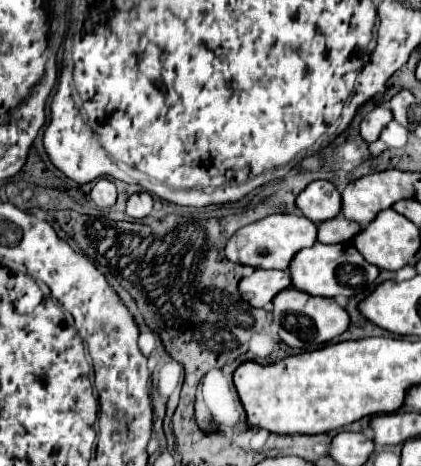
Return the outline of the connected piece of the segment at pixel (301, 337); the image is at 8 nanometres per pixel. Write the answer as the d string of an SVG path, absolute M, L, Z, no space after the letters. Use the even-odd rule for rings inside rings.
M289 287L281 295L275 295L273 311L271 311L271 329L279 335L283 343L295 349L317 349L337 335L341 335L349 327L349 315L343 307L339 307L333 299L329 297L317 297L303 293L295 287Z

